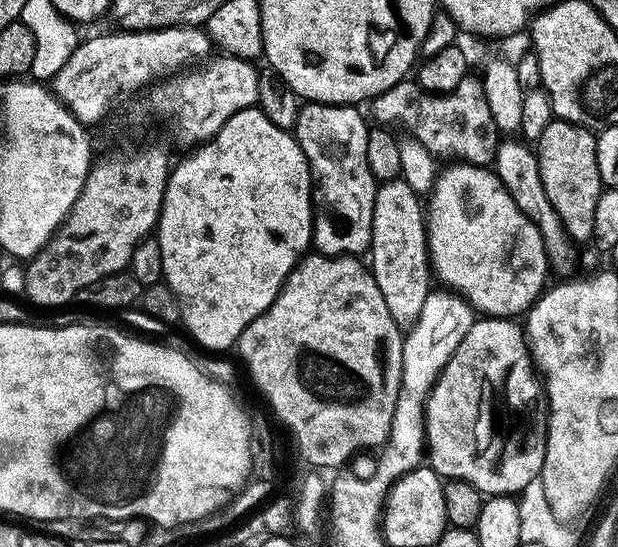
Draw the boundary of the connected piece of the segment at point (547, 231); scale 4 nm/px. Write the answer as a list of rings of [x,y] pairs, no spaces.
[[[516,139],[501,140],[496,149],[494,172],[500,176],[500,182],[510,191],[510,199],[518,203],[518,207],[536,224],[542,235],[544,250],[548,256],[548,268],[553,274],[572,275],[576,269],[577,242],[569,237],[564,225],[558,219],[554,207],[550,207],[550,199],[546,199],[546,187],[542,187],[542,175],[538,171],[538,159],[535,152],[527,144]]]

